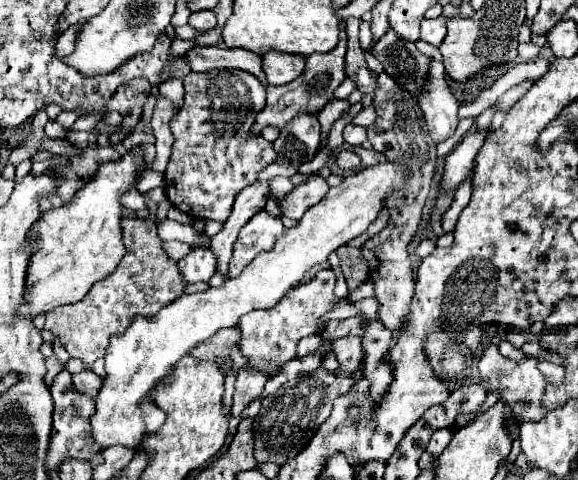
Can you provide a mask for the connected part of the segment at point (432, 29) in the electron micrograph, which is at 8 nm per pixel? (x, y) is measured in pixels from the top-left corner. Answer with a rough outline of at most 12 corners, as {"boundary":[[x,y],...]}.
{"boundary":[[447,18],[421,22],[421,40],[439,46]]}

